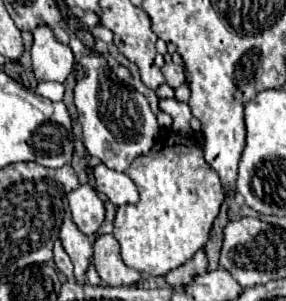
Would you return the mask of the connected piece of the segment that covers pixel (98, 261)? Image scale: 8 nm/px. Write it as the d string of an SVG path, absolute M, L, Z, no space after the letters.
M102 235L94 241L94 265L98 269L100 279L106 285L136 285L142 275L136 269L124 265L120 257L120 245L114 235Z

